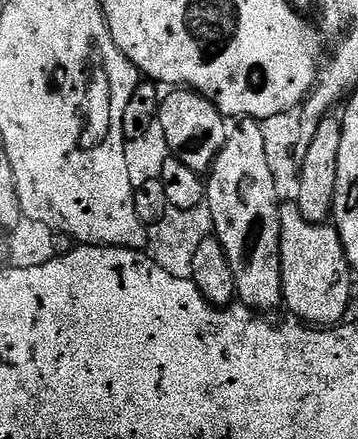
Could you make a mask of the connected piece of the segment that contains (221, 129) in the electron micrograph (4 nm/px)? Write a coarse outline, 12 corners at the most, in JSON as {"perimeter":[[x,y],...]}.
{"perimeter":[[187,87],[163,94],[158,120],[171,156],[201,175],[230,125]]}

